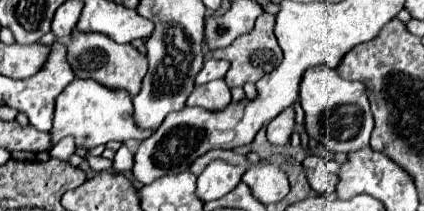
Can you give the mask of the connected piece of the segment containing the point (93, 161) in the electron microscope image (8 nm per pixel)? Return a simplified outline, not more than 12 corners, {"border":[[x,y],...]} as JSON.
{"border":[[88,153],[90,169],[108,171],[112,169],[112,161],[104,157],[94,157]]}

